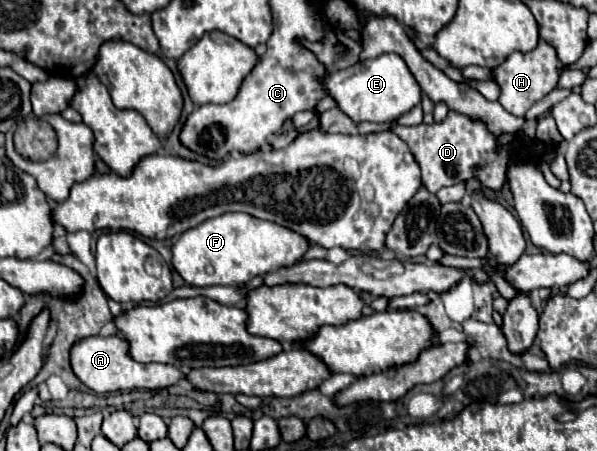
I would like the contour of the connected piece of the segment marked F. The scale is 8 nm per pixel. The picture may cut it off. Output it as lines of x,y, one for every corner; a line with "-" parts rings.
231,212
205,220
179,236
173,244
173,268
191,286
239,286
255,276
297,264
309,250
309,240
281,224
259,220
251,214

